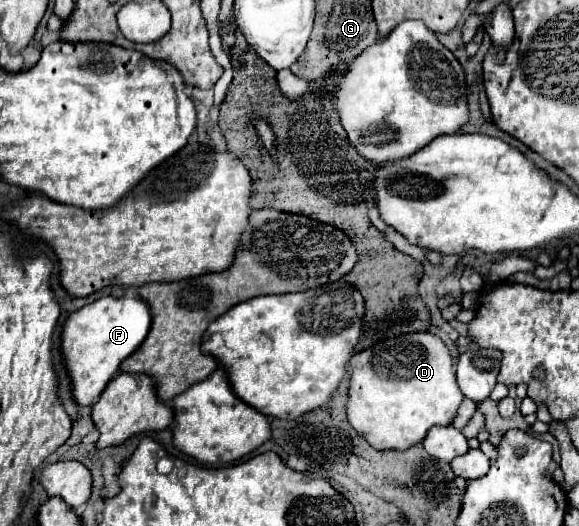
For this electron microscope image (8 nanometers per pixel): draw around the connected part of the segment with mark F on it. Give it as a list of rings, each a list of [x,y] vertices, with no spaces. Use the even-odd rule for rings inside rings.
[[[104,296],[82,306],[68,316],[62,330],[64,362],[72,378],[74,398],[78,404],[94,404],[108,382],[118,374],[120,364],[144,342],[150,330],[150,306],[142,296]]]

